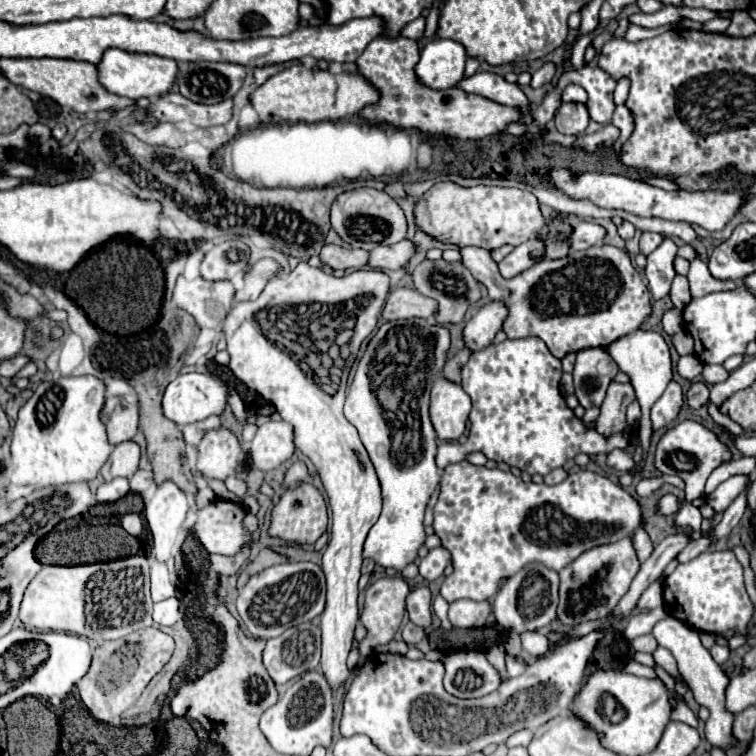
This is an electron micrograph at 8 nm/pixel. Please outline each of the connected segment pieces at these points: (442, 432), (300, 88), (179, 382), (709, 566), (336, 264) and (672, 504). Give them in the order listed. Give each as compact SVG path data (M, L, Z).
M444 377L434 381L430 397L430 419L438 439L456 441L466 431L470 409L470 397L458 383L450 383Z
M292 65L276 75L272 75L266 83L262 83L250 95L250 105L258 113L264 125L268 123L318 123L318 121L334 121L356 115L364 105L374 103L378 97L376 89L360 77L358 73L330 73L330 71L312 71L304 65Z
M183 366L178 377L170 381L164 391L162 413L170 421L174 421L178 427L188 425L192 421L206 419L208 415L220 415L226 407L226 395L228 395L228 387L222 381L214 379L211 373L194 372L194 367Z
M718 551L718 553L700 553L696 559L688 563L680 563L672 575L664 579L664 605L668 615L676 617L684 625L698 629L698 631L708 631L708 633L720 633L724 631L726 635L746 635L748 623L754 613L754 605L746 593L744 587L743 567L738 563L736 555L732 551Z
M324 245L320 251L322 265L334 269L334 271L346 271L346 269L364 269L368 261L368 251L362 249L344 249L338 245Z
M668 493L668 495L662 495L662 497L658 499L658 503L656 503L656 513L658 513L658 515L672 515L672 513L676 513L682 505L684 505L682 499L678 499L676 495Z

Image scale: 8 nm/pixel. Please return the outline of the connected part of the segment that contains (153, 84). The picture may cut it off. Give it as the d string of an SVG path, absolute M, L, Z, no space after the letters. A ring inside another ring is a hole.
M108 49L104 51L98 67L98 81L100 85L114 95L122 95L128 99L138 99L138 97L156 97L166 93L176 77L178 63L160 57L160 55L150 55L150 53L128 53L124 49Z

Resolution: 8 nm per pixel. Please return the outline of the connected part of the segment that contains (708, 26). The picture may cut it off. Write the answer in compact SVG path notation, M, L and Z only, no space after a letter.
M712 19L712 21L706 21L706 23L704 23L704 31L724 33L728 25L730 25L730 19Z

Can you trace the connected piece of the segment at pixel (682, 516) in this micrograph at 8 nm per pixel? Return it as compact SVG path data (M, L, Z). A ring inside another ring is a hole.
M686 503L674 517L674 525L678 529L690 529L690 531L700 531L700 523L702 523L702 515L700 509L696 509L694 505Z

